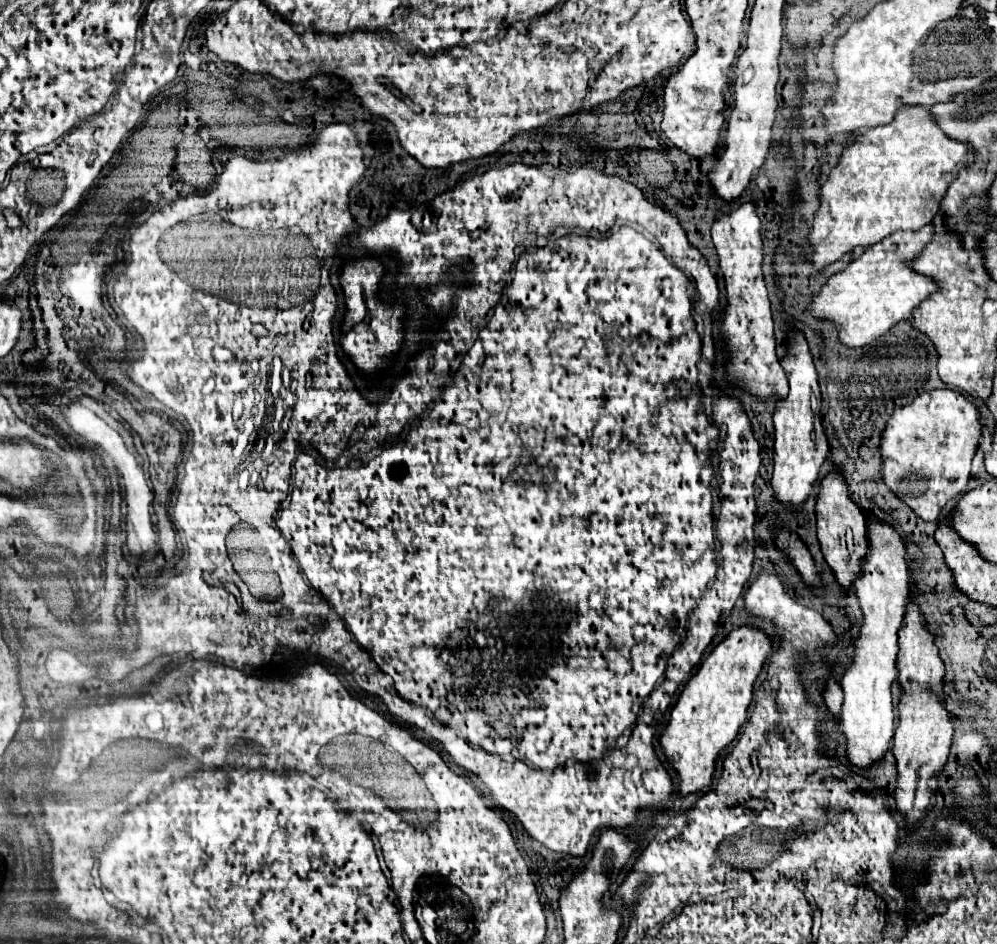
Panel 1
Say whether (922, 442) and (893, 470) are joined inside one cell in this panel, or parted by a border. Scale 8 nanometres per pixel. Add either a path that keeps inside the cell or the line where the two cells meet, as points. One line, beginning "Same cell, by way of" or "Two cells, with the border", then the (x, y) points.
Same cell, by way of (895, 470)

